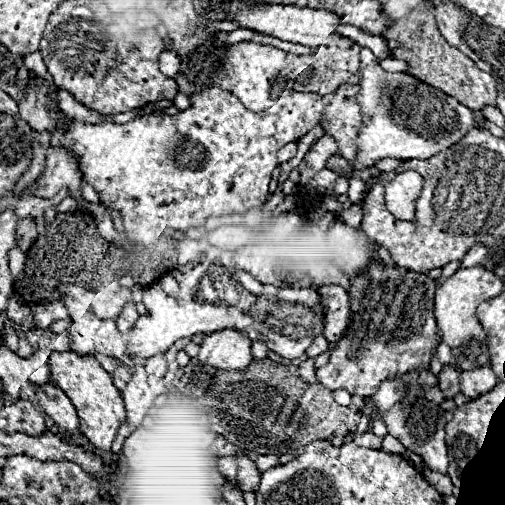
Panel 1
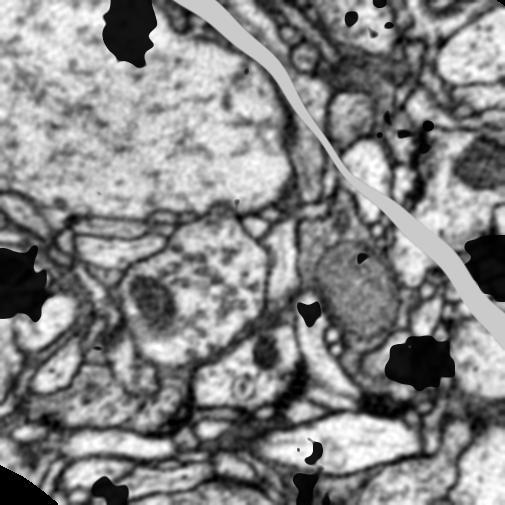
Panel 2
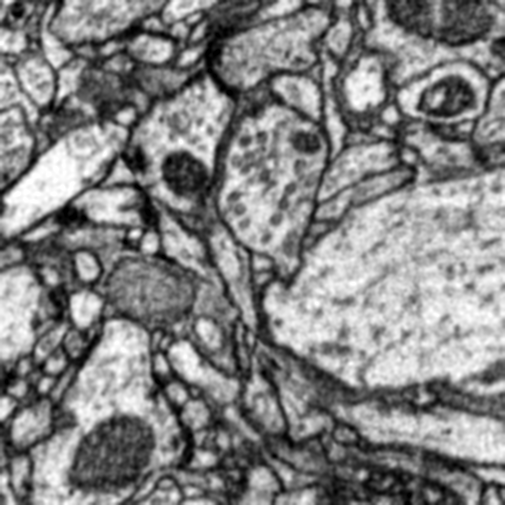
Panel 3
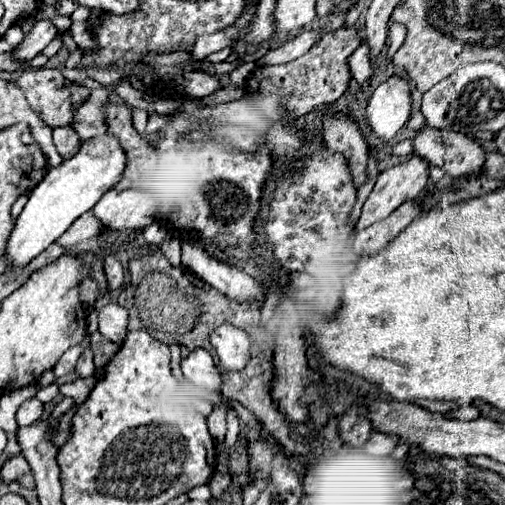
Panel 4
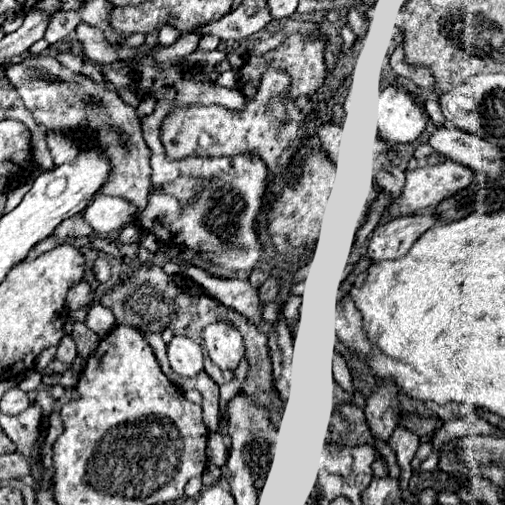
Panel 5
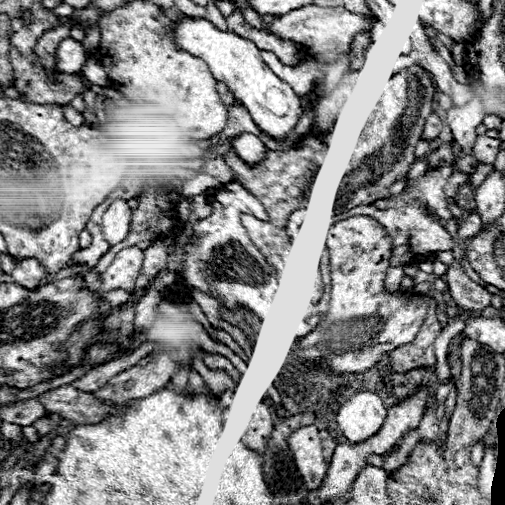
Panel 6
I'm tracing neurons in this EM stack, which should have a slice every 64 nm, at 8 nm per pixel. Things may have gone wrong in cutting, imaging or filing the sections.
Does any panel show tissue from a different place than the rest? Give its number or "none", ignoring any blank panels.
1

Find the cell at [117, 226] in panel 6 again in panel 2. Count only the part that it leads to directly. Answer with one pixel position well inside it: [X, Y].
[365, 163]

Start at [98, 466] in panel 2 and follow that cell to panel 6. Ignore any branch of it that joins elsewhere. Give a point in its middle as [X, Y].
[495, 332]

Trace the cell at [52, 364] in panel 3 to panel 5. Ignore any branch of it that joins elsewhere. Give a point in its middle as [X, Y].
[66, 354]

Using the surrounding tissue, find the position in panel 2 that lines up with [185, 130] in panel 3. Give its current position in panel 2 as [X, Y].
[243, 380]

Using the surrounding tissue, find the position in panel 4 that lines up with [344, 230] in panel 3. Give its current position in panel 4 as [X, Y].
[386, 257]

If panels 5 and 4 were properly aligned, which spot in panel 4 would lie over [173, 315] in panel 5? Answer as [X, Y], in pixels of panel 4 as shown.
[184, 319]

